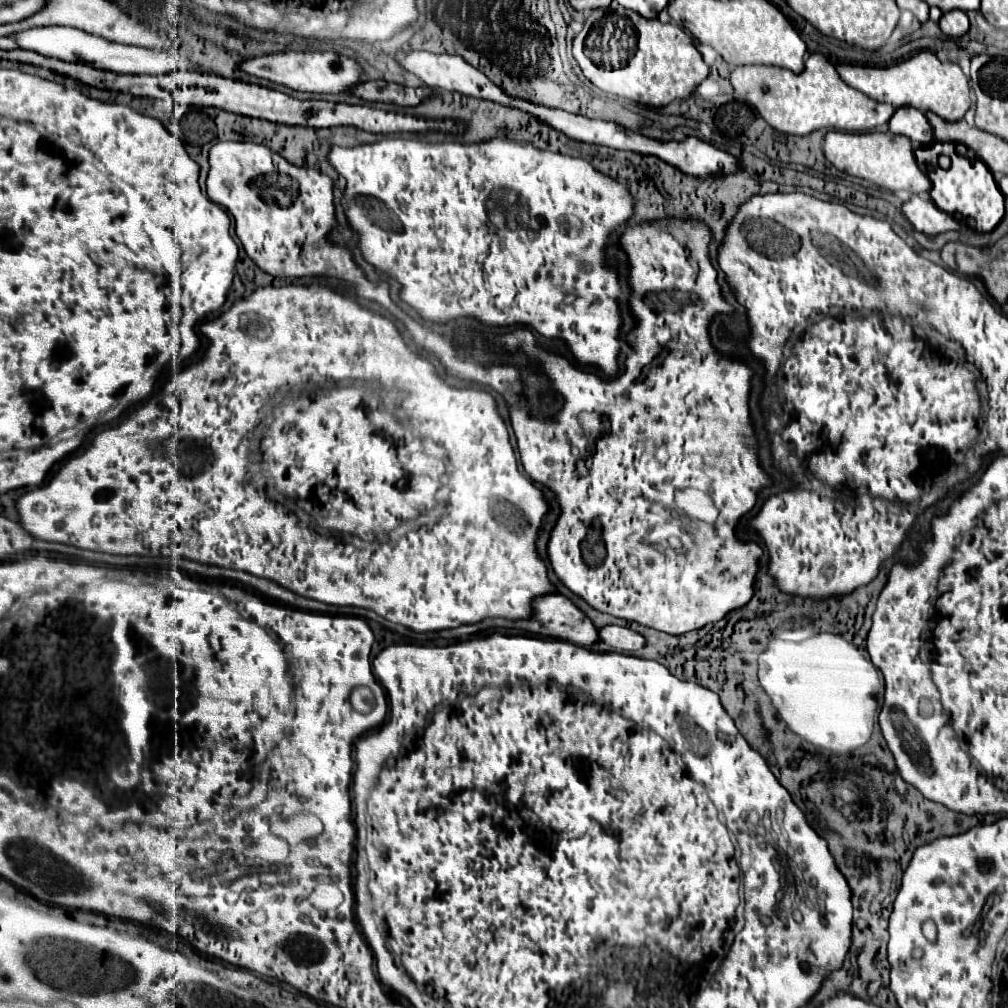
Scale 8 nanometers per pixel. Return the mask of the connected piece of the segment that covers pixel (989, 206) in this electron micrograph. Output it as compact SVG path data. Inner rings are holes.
M933 141L931 145L919 147L915 151L917 157L917 165L919 169L931 179L933 187L931 187L931 199L933 203L949 213L953 219L967 219L967 217L975 217L977 221L977 231L979 233L987 233L993 231L997 227L997 223L1001 221L1005 207L1003 207L1003 193L997 189L997 183L991 175L991 171L987 169L987 165L967 147L959 147L953 143L939 143ZM939 155L947 155L951 159L951 167L949 169L941 169L937 163Z

